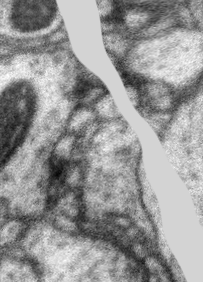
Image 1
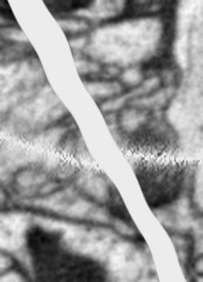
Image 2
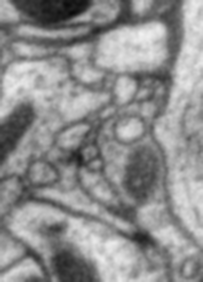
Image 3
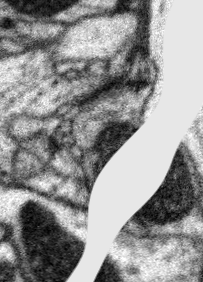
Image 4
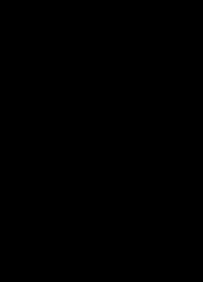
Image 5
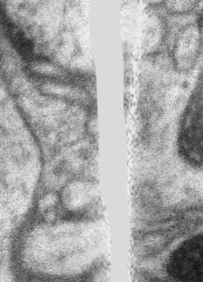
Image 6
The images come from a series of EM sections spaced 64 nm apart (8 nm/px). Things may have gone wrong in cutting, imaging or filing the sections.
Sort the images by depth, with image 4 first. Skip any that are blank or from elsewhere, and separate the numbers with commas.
4, 2, 3, 6, 1

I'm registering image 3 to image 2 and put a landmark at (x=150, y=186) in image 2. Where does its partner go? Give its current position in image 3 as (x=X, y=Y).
(x=134, y=188)

